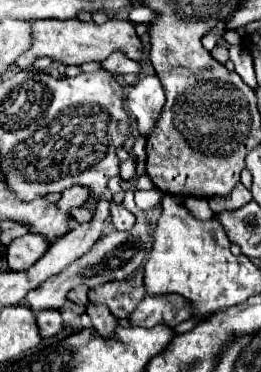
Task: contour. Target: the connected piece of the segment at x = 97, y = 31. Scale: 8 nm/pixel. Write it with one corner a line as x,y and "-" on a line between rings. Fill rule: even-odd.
77,18
71,20
37,20
33,26
33,46
22,54
16,61
21,70
29,68
35,58
49,56
61,64
83,64
83,62
101,62
113,52
123,52
127,58
141,62
143,60
143,44
135,34
135,26
129,20
107,20
105,24
81,22

